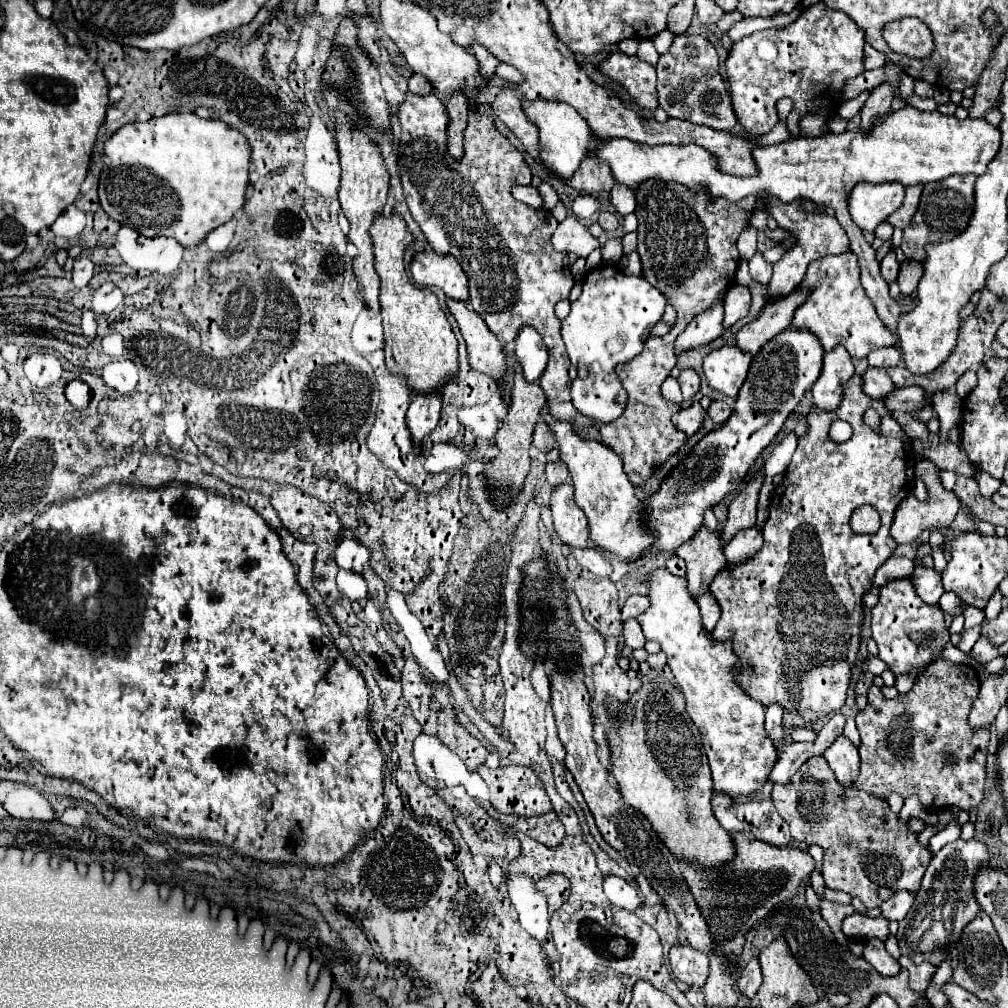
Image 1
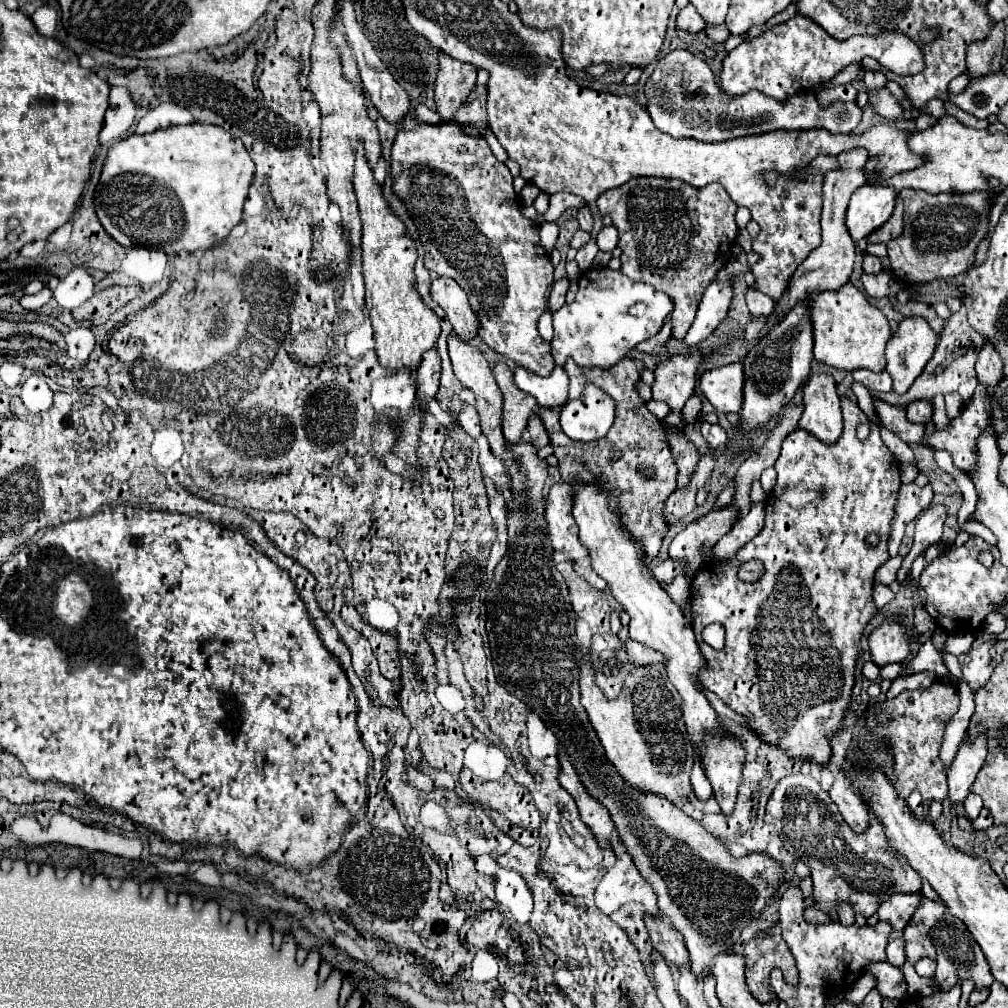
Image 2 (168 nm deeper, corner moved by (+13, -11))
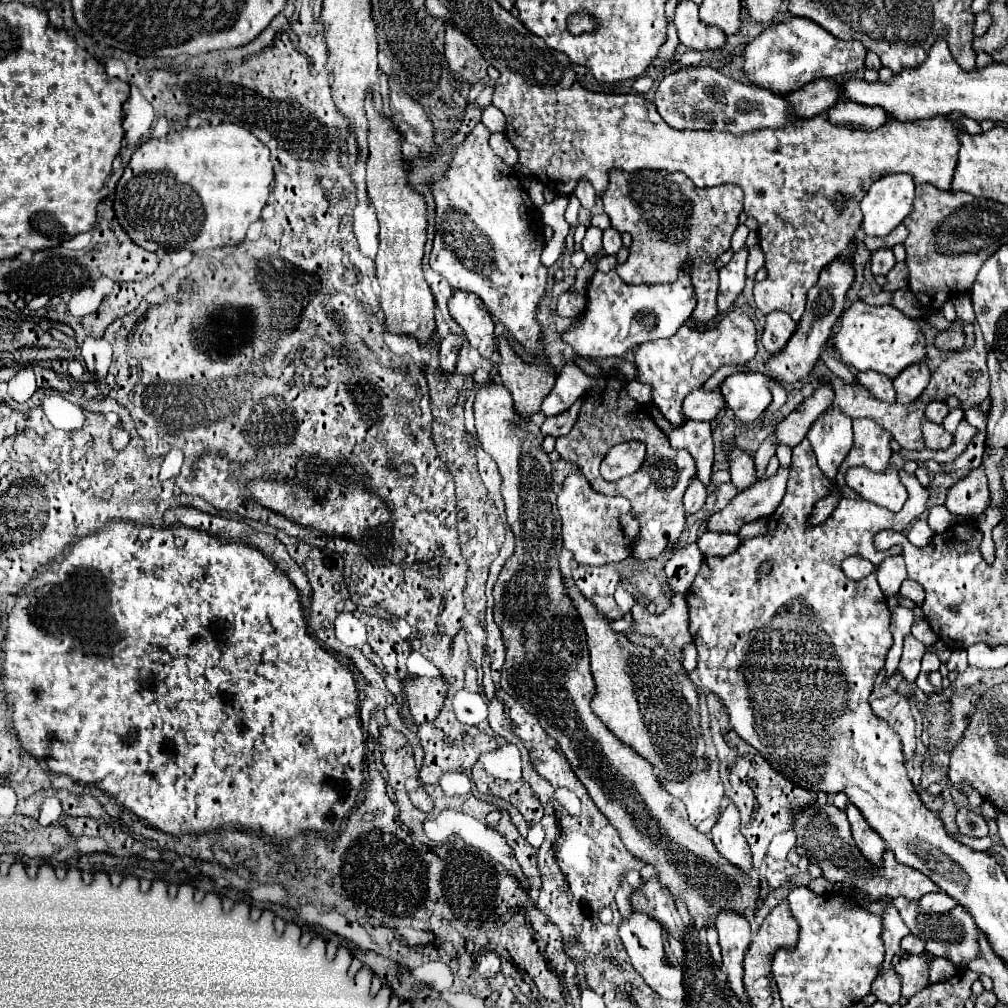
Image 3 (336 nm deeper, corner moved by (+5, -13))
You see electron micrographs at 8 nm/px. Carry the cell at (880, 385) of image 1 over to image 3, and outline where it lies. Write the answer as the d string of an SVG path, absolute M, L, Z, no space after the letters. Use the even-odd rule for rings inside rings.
M924 420L924 424L922 424L922 436L924 436L926 448L932 448L932 450L948 448L952 444L952 434L946 432L942 426L932 424L928 420Z

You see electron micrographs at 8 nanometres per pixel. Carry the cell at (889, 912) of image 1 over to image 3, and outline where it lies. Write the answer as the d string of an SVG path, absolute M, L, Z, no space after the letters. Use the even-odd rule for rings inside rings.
M936 892L936 894L926 894L920 900L916 900L918 910L922 910L924 914L934 914L934 912L948 912L954 906L954 898L950 898L944 892Z

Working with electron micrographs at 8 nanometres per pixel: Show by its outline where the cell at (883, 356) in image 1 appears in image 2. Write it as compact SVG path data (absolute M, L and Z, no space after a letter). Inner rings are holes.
M854 370L852 372L854 380L862 382L868 390L878 390L878 392L890 392L892 390L892 380L888 376L888 372L870 372L870 370Z

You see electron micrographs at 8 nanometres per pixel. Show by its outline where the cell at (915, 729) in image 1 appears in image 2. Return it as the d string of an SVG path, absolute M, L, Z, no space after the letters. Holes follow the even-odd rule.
M936 680L928 688L900 692L890 706L882 704L880 708L876 708L878 714L866 716L866 728L890 740L890 748L894 754L894 768L898 776L894 780L894 788L902 798L908 798L912 790L920 790L924 800L942 802L948 796L946 774L938 758L938 752L944 740L946 724L958 712L958 706L960 706L958 690L952 684L942 684L940 680Z

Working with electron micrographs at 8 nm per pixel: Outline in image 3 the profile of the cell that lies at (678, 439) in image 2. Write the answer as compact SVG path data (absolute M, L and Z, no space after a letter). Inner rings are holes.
M696 476L696 478L690 478L690 486L686 488L686 494L684 494L684 508L686 508L686 514L692 514L696 510L702 508L704 500L708 496L708 490L704 486L704 482Z

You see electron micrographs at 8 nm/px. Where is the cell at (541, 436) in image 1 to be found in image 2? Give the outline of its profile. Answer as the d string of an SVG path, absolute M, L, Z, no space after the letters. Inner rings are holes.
M532 414L530 420L528 420L528 436L530 436L530 442L536 446L536 448L544 448L548 444L548 434L546 434L546 428L544 428L544 422L540 420L540 416Z

